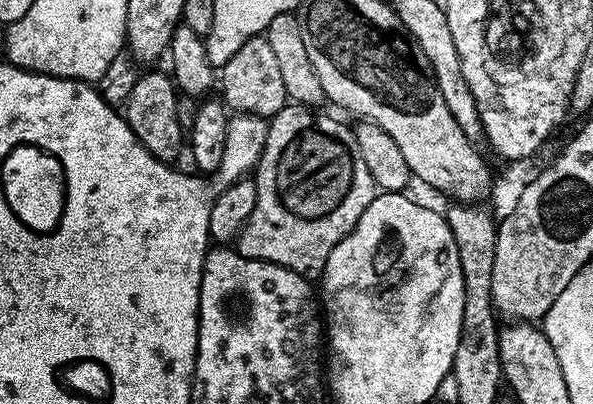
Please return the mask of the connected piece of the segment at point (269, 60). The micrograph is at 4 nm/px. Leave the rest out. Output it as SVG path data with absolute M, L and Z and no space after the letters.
M263 35L250 37L245 43L241 43L241 48L233 54L233 59L221 66L217 85L220 90L223 88L223 104L235 115L252 113L254 117L270 119L289 104L275 52L271 50L266 36Z

